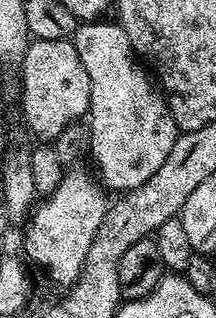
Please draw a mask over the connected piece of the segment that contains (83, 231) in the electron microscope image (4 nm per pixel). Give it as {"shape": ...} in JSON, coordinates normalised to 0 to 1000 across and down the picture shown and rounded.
{"shape":[[[301,538],[278,582],[162,645],[125,695],[134,704],[111,730],[106,802],[134,821],[148,814],[194,852],[222,855],[227,874],[259,893],[329,899],[361,874],[389,833],[398,786],[417,786],[417,761],[435,755],[454,698],[472,698],[481,682],[491,604],[435,553],[431,566],[407,541]]]}

